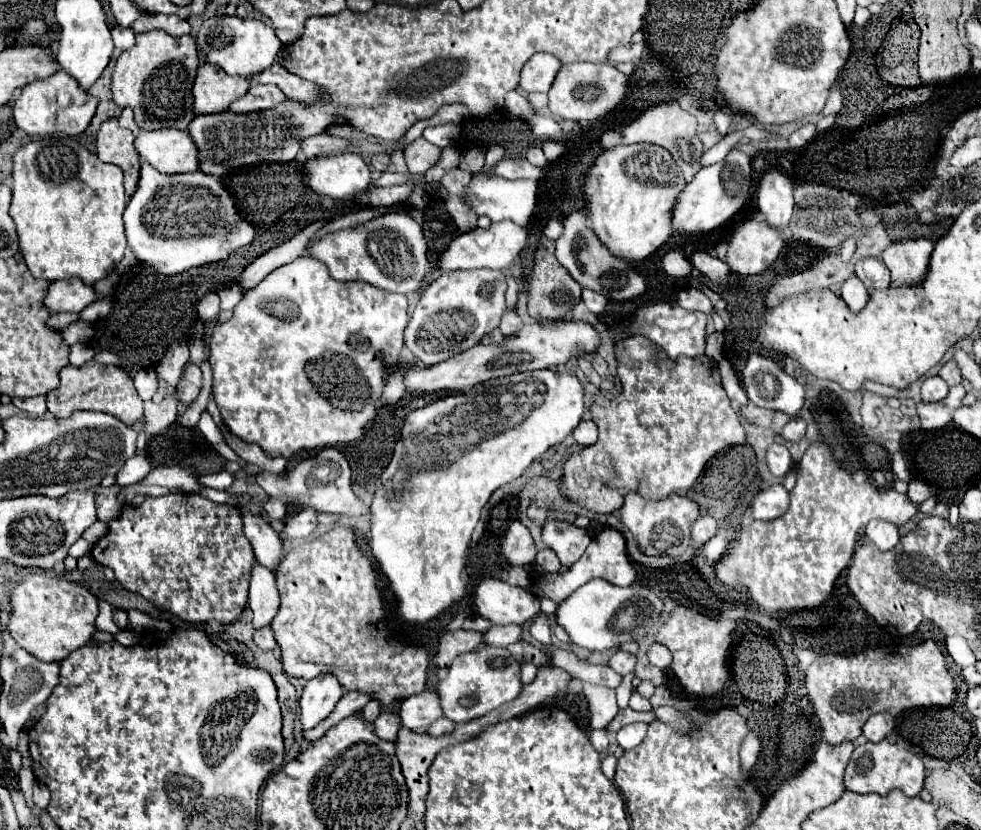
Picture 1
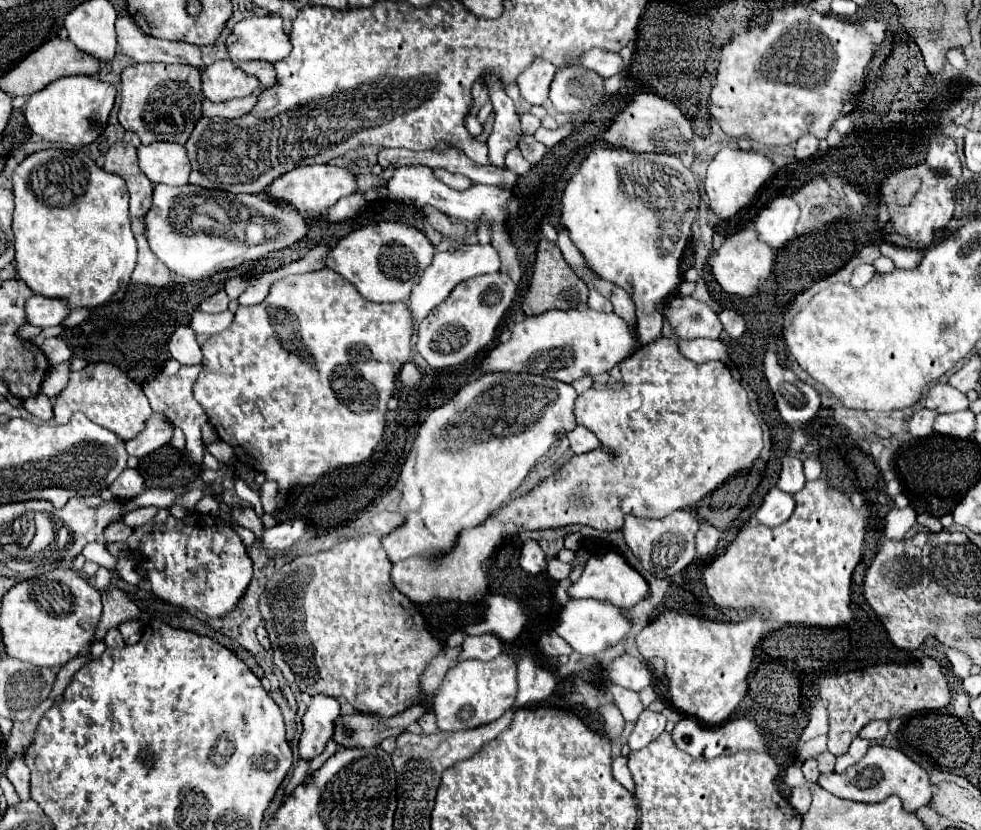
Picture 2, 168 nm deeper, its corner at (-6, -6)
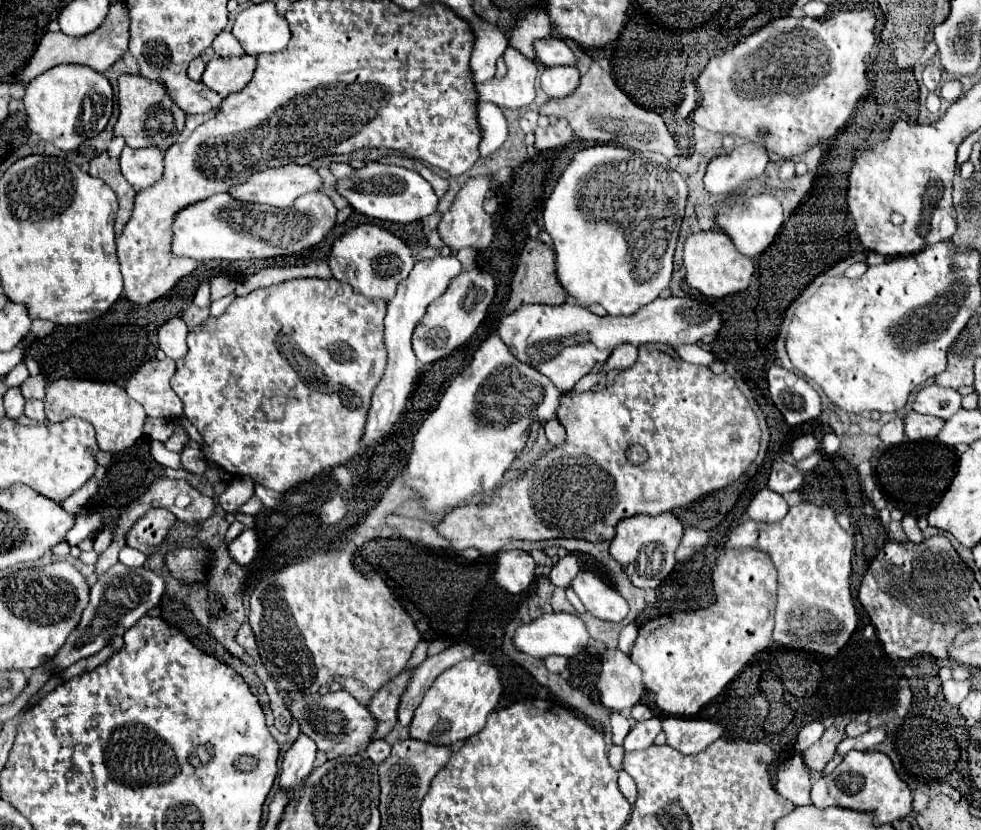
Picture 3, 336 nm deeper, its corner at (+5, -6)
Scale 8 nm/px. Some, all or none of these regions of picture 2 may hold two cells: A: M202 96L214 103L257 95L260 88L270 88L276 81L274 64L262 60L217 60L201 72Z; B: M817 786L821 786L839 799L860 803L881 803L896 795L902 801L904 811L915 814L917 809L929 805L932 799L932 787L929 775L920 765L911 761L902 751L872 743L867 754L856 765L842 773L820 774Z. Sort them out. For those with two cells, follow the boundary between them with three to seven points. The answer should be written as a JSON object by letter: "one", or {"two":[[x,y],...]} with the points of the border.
{"A":{"two":[[234,60],[245,72],[251,74],[261,86]]},"B":"one"}

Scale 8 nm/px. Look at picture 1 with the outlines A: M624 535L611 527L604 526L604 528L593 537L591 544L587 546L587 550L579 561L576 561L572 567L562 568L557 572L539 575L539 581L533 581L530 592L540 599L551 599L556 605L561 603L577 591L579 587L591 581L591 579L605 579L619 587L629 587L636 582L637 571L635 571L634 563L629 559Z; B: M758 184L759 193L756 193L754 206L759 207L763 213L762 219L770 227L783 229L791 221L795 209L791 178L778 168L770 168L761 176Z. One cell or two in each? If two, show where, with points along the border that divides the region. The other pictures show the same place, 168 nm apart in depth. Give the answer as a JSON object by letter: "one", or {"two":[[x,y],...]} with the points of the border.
{"A":"one","B":"one"}

